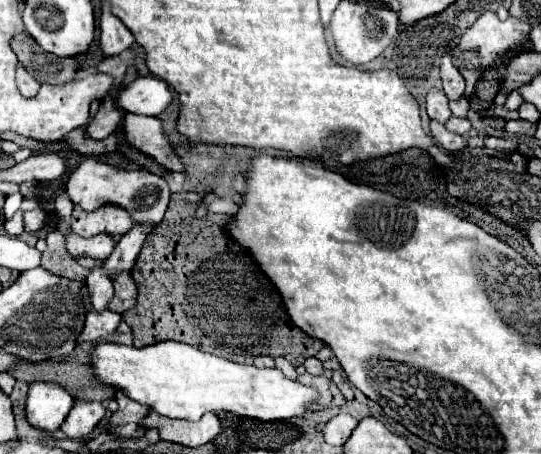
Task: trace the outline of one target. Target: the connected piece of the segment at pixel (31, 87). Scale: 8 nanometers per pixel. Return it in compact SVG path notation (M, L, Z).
M19 64L19 66L17 66L17 88L19 88L21 96L25 96L25 98L37 96L39 86L41 86L41 84L39 84L35 78L31 78L31 76L27 74L27 70Z

